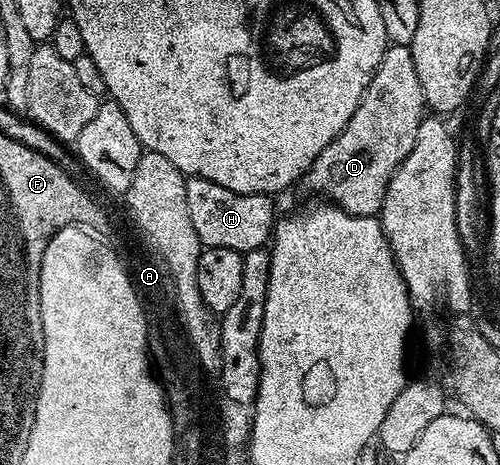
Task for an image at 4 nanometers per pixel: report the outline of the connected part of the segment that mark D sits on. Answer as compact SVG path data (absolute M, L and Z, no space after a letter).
M387 46L356 113L352 113L348 125L318 154L304 176L304 183L347 215L377 216L382 210L388 181L392 181L404 157L412 153L416 133L427 111L424 89L420 77L416 77L416 61L412 61L409 47Z

